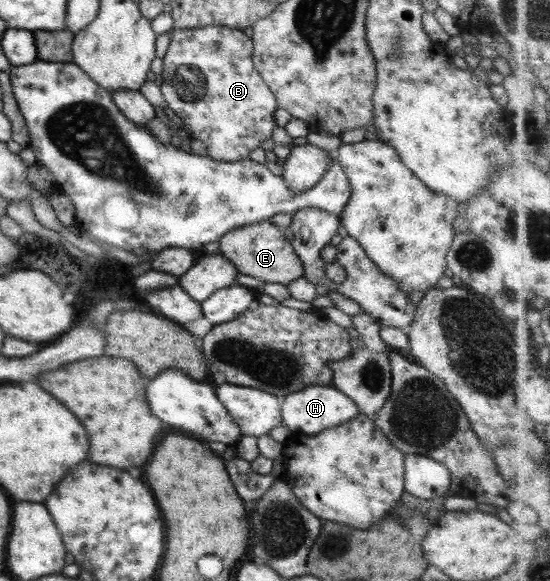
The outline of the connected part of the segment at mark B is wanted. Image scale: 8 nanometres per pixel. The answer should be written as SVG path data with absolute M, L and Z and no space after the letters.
M209 25L195 29L176 29L170 32L169 46L162 57L162 83L160 92L167 107L183 121L190 139L199 139L205 144L207 156L224 162L238 162L264 139L269 139L271 130L277 127L273 112L277 109L275 96L261 79L252 64L252 39L242 30Z

